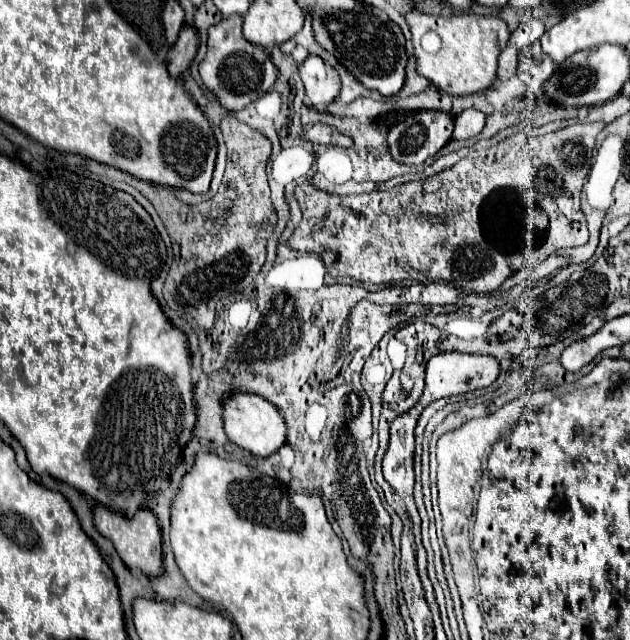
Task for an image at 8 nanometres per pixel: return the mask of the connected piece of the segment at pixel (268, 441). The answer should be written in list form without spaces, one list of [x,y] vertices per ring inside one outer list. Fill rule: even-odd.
[[[231,393],[225,401],[223,401],[223,427],[227,437],[243,447],[245,451],[257,455],[257,457],[269,457],[271,453],[279,451],[279,447],[285,445],[285,421],[279,415],[279,411],[265,401],[259,395],[253,393]]]

